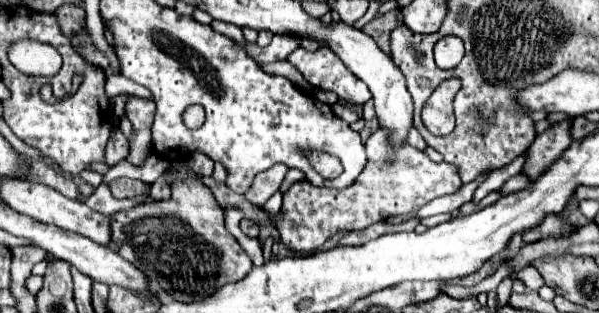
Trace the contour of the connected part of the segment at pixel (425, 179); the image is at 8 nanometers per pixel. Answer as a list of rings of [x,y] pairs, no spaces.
[[[377,129],[367,139],[367,165],[347,189],[323,189],[299,181],[283,195],[283,209],[273,217],[281,241],[295,253],[313,253],[339,231],[365,229],[391,215],[405,215],[421,209],[435,197],[451,195],[461,187],[457,165],[435,163],[423,151],[403,145],[397,151],[389,143],[389,131]]]

